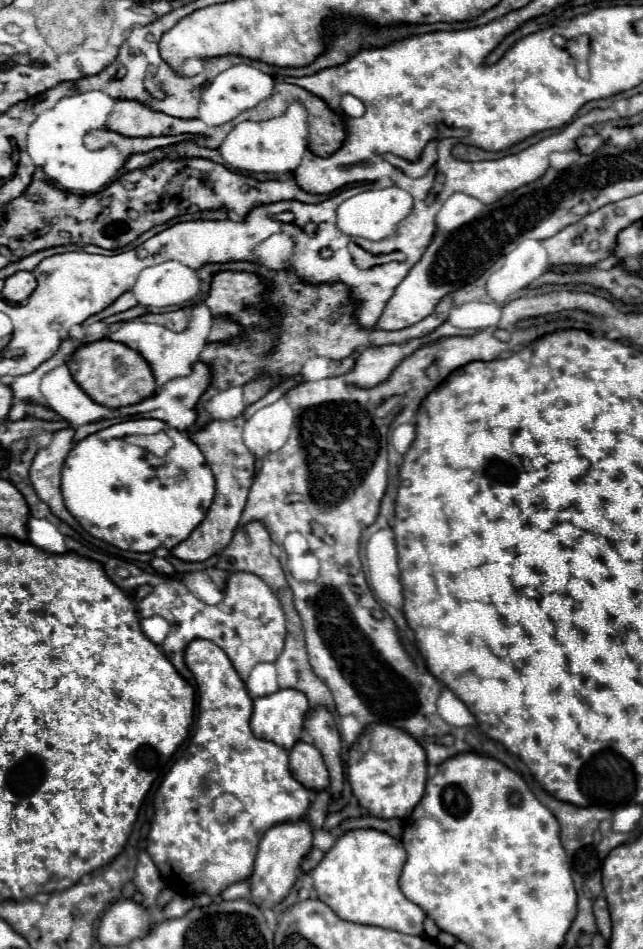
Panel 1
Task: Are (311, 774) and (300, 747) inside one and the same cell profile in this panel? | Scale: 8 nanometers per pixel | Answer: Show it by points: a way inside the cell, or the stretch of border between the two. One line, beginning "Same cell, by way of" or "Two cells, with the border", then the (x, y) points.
Same cell, by way of (310, 754)

